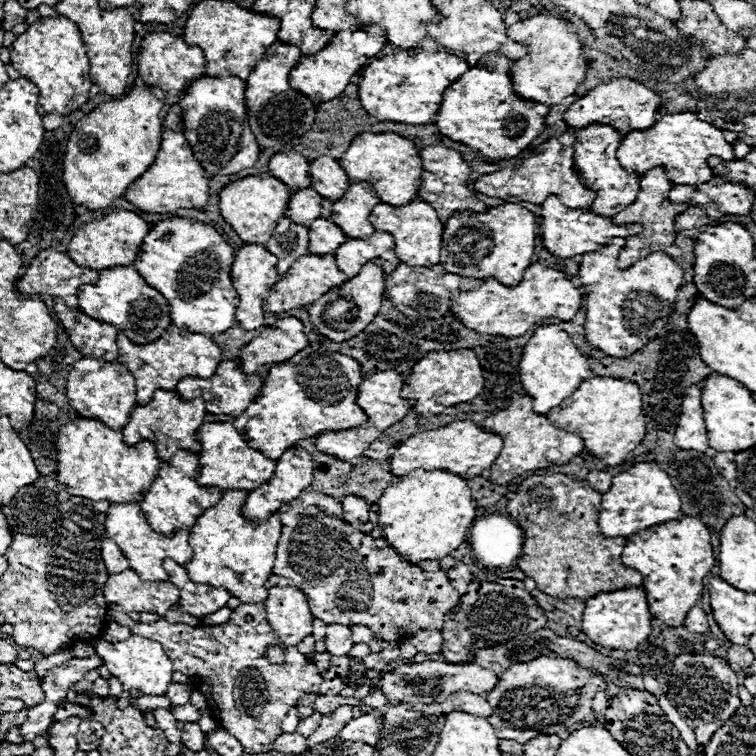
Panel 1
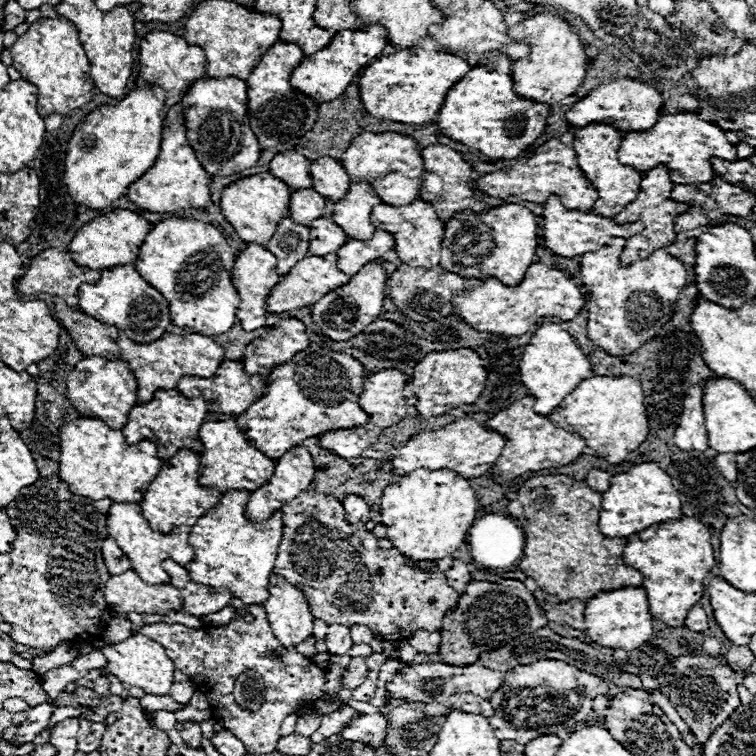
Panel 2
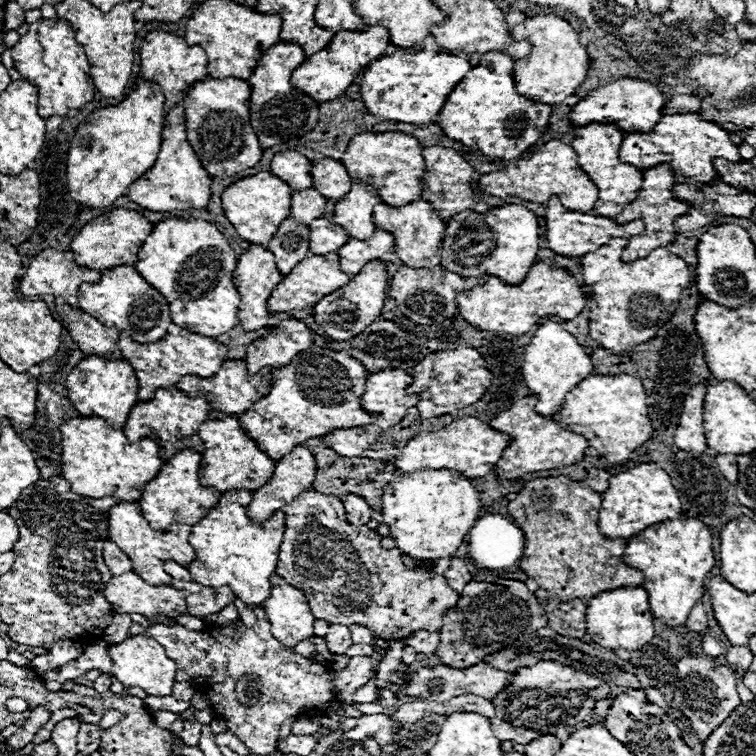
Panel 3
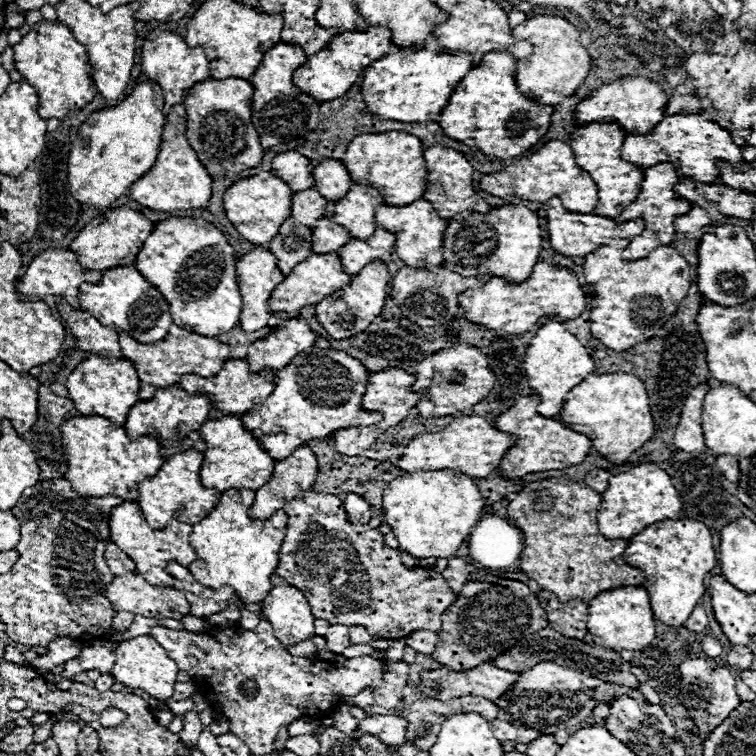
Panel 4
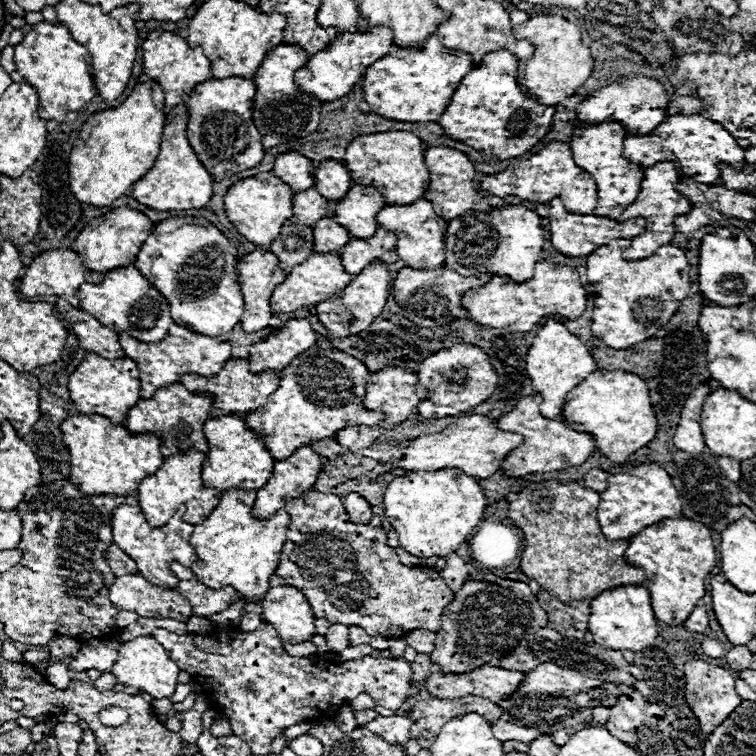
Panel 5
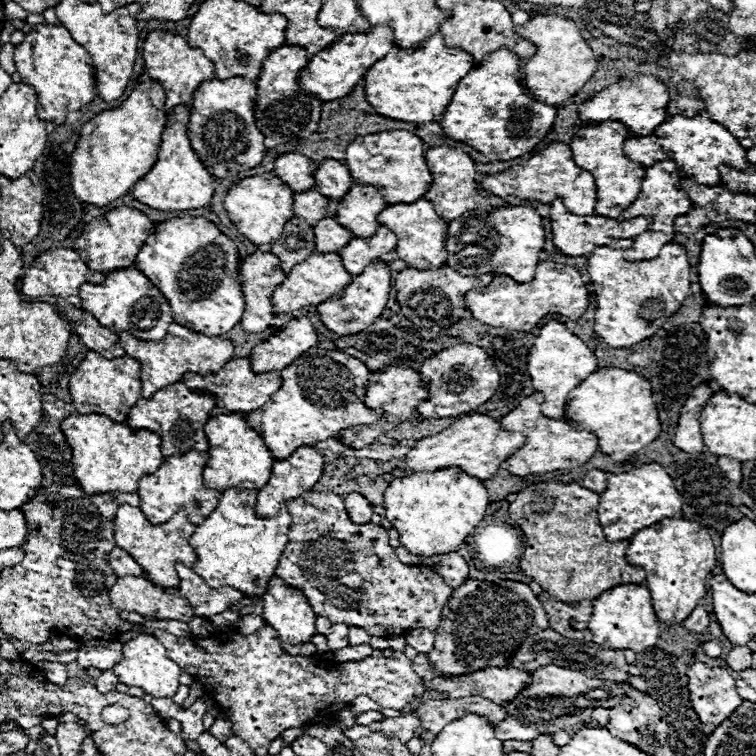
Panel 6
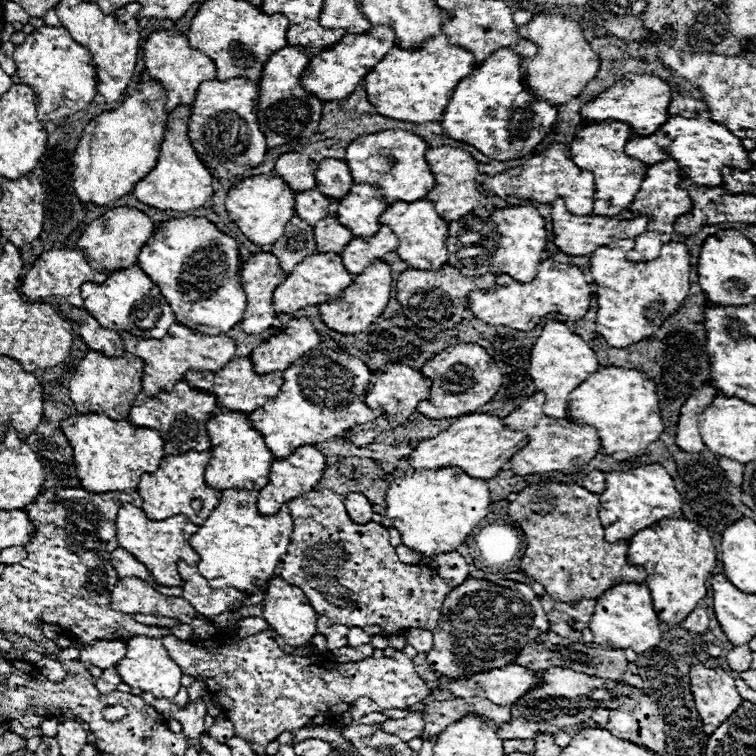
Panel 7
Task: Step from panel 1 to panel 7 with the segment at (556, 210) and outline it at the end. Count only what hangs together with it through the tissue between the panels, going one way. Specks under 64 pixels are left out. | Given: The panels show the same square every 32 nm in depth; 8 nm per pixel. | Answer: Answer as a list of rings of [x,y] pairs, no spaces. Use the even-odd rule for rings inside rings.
[[[564,200],[552,202],[552,232],[554,232],[554,244],[568,256],[586,256],[592,254],[598,246],[610,246],[614,240],[622,238],[636,238],[638,234],[646,232],[648,220],[644,216],[638,216],[636,220],[614,220],[608,216],[576,216],[570,214],[564,206]]]

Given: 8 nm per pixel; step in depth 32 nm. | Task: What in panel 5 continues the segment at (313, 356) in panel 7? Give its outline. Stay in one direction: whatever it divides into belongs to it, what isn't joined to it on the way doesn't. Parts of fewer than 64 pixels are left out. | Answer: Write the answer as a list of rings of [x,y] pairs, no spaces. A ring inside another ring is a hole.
[[[312,346],[280,370],[278,378],[280,384],[276,392],[268,396],[266,404],[244,414],[244,424],[260,436],[276,460],[288,458],[296,448],[310,444],[312,440],[332,438],[338,430],[348,426],[374,426],[382,420],[382,412],[366,410],[362,404],[370,380],[368,368],[342,350]]]

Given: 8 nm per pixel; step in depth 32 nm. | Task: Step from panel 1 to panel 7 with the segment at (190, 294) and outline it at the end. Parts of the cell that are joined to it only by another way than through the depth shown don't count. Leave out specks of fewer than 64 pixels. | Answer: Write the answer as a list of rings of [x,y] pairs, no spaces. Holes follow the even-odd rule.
[[[194,216],[160,222],[140,250],[138,266],[164,292],[176,322],[202,334],[218,336],[242,320],[246,294],[240,282],[238,246],[214,222]]]

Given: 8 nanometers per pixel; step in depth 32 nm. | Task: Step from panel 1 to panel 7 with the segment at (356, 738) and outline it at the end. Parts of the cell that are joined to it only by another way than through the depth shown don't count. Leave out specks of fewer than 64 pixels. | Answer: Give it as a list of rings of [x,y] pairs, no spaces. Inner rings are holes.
[[[410,712],[408,718],[388,718],[384,724],[372,724],[378,730],[384,730],[388,734],[398,736],[402,742],[410,742],[412,738],[418,738],[422,734],[424,728],[424,720],[422,714],[418,712]]]

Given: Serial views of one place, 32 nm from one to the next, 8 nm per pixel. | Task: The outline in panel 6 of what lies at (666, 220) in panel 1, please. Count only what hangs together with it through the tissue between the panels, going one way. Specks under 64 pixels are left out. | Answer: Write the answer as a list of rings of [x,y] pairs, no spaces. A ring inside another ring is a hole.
[[[666,160],[666,162],[660,162],[660,164],[654,164],[654,166],[646,168],[644,184],[640,188],[638,198],[618,218],[618,220],[630,220],[630,218],[636,218],[636,216],[644,216],[650,222],[648,230],[642,236],[636,236],[632,248],[624,252],[626,260],[634,262],[634,260],[654,258],[658,254],[660,246],[672,242],[672,238],[674,238],[674,226],[672,226],[674,218],[692,210],[692,202],[688,200],[688,196],[682,190],[676,188],[678,182],[680,182],[680,172],[678,172],[678,166],[672,160]]]

